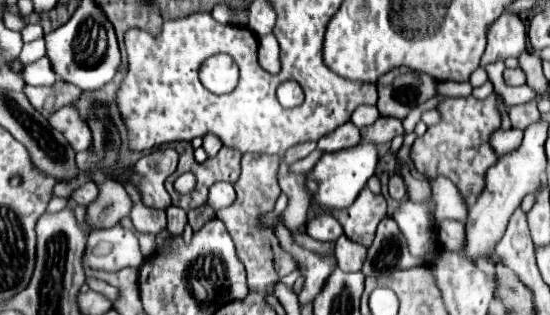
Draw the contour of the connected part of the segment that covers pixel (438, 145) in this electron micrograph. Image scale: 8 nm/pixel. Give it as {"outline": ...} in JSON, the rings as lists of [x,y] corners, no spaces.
{"outline":[[[492,93],[486,99],[450,97],[442,101],[438,105],[442,121],[438,125],[430,125],[426,133],[410,147],[410,159],[414,167],[426,175],[428,181],[434,181],[438,175],[448,177],[458,187],[464,201],[476,201],[484,191],[486,169],[498,161],[498,155],[490,147],[490,137],[496,129],[500,129],[500,103],[502,97],[498,93]]]}

